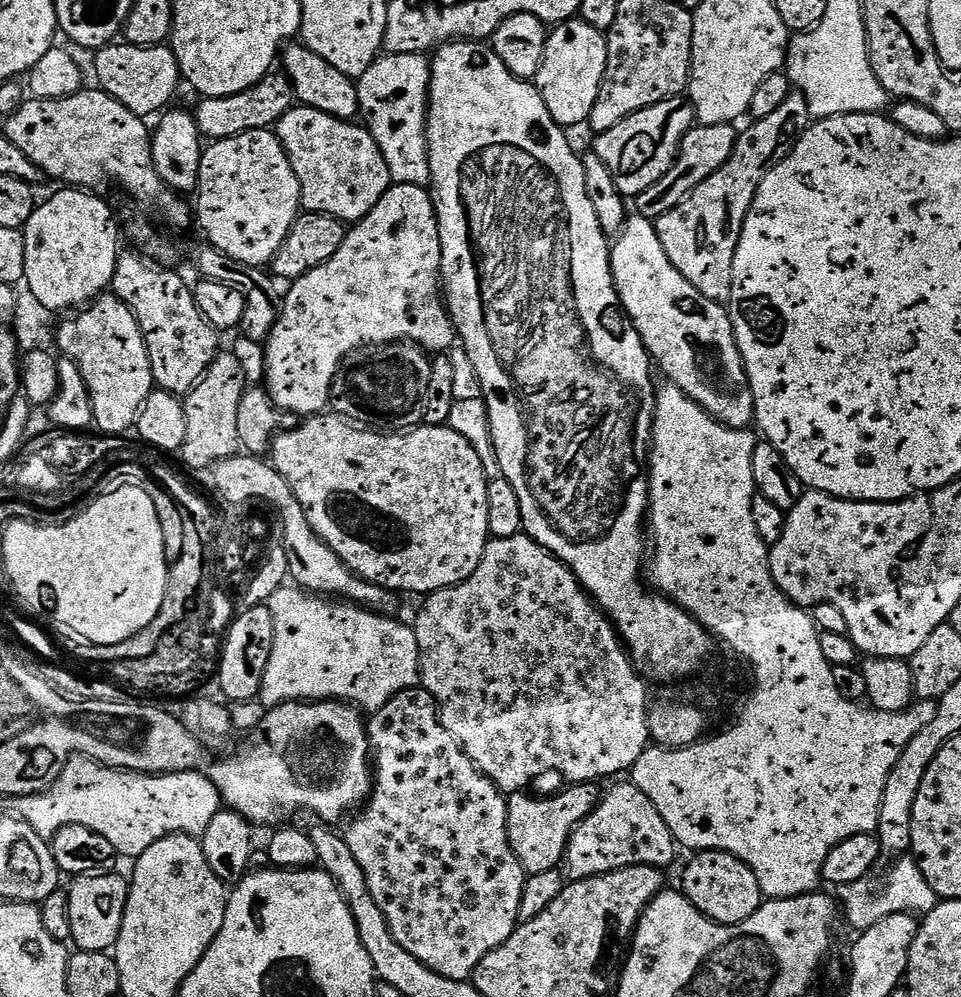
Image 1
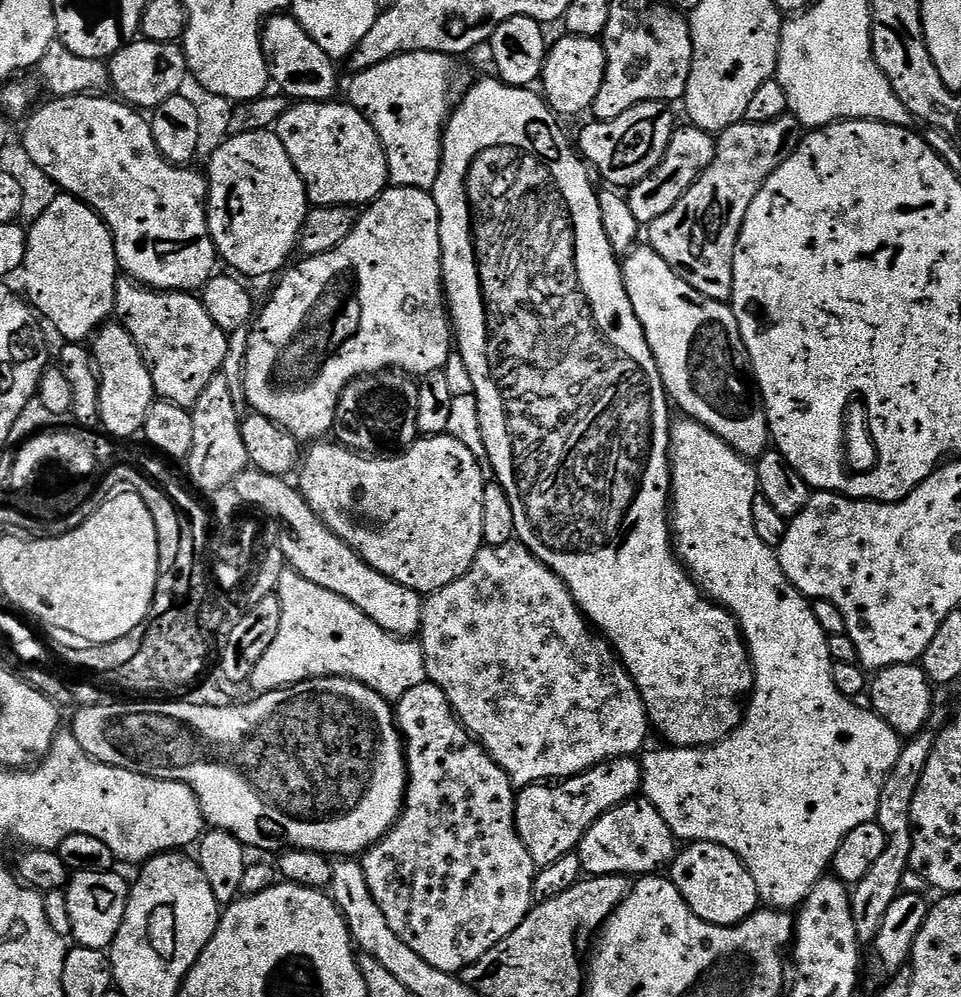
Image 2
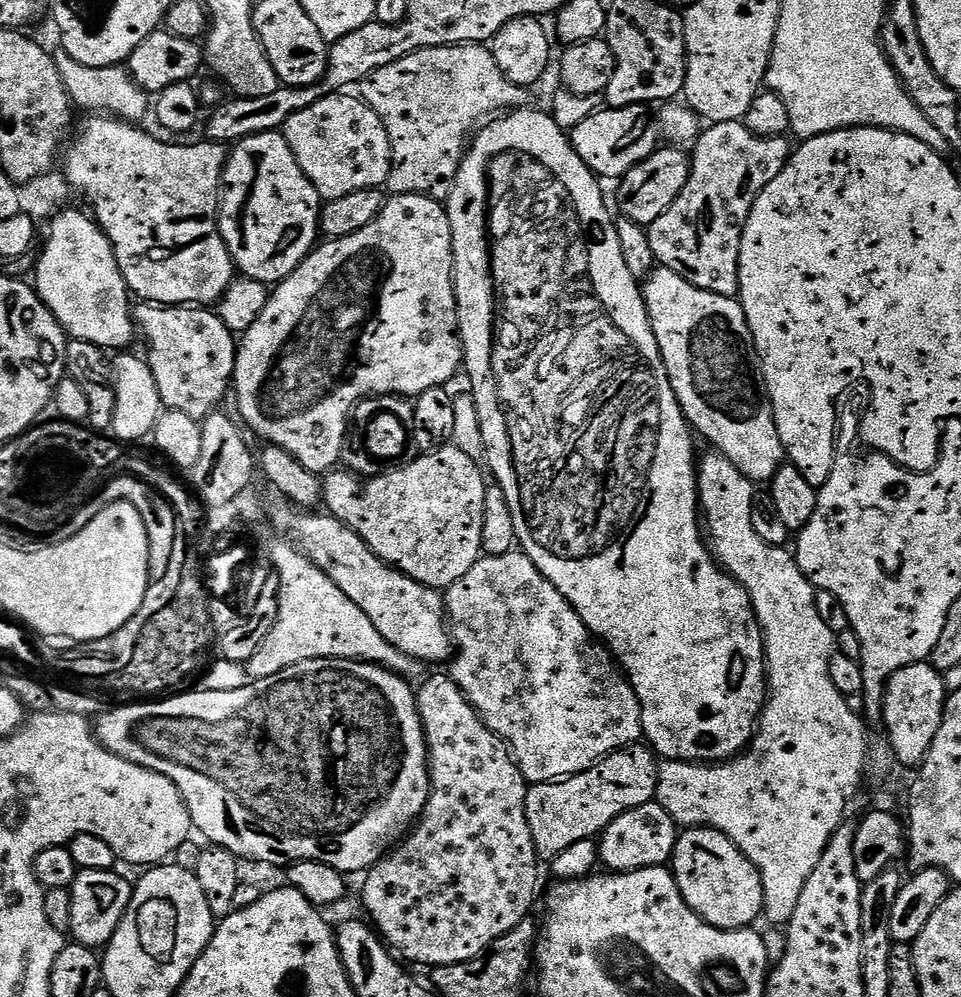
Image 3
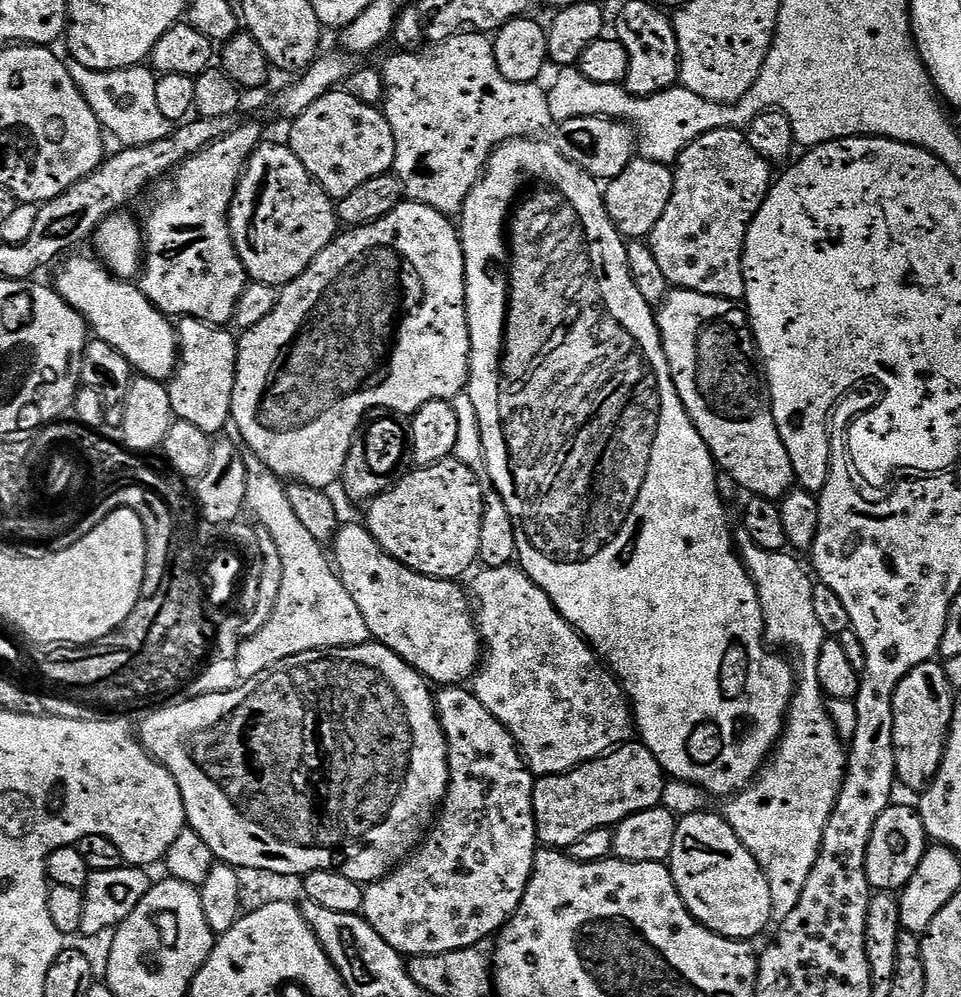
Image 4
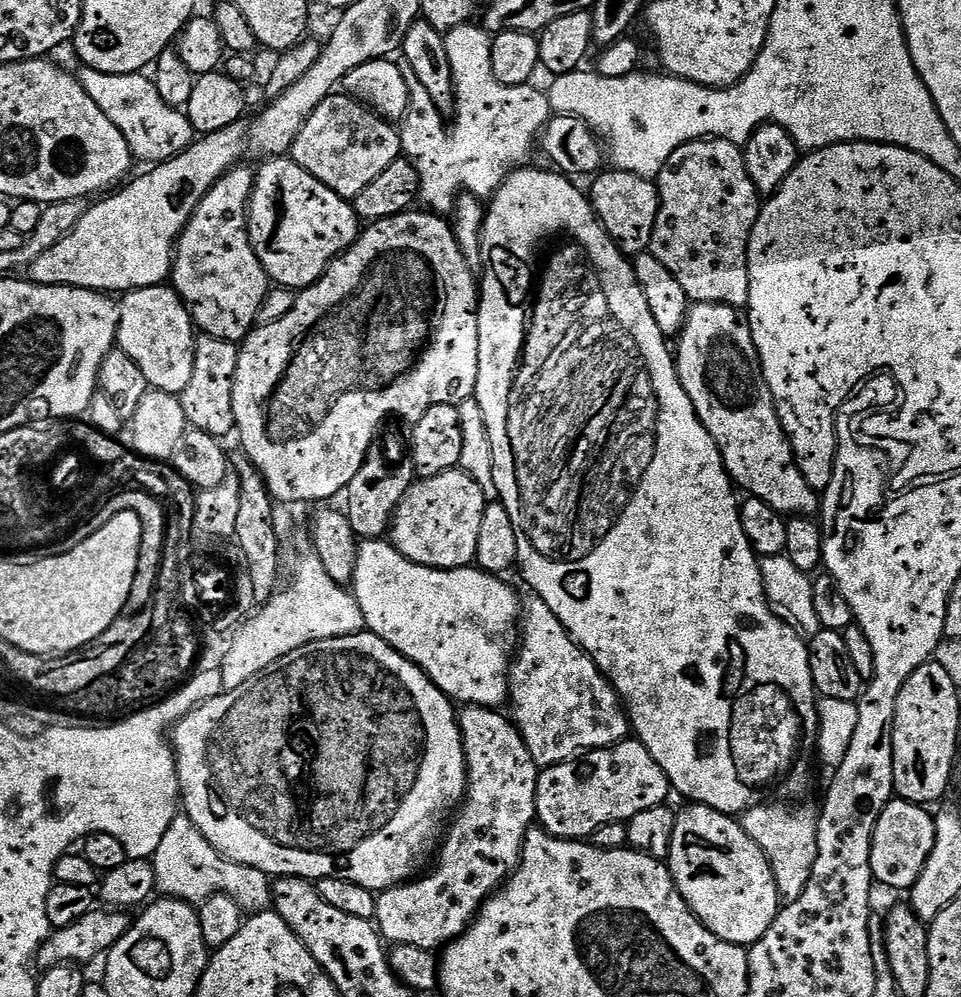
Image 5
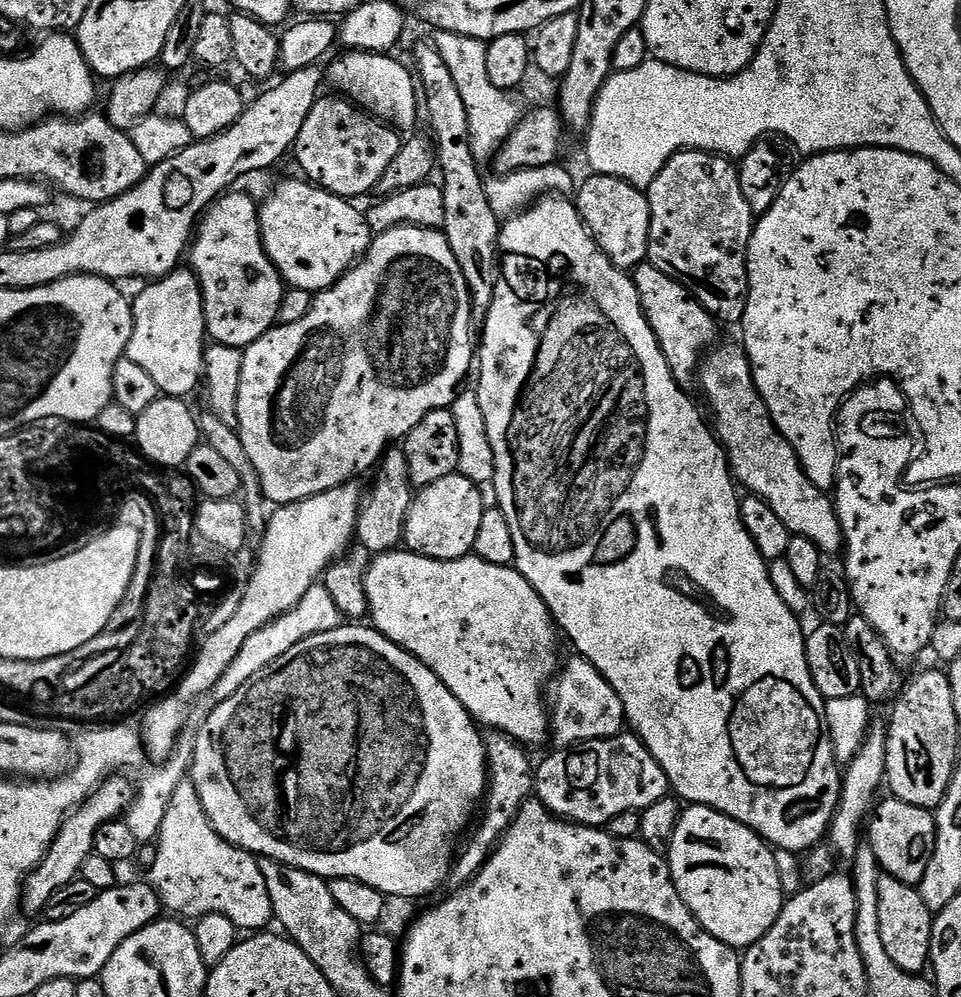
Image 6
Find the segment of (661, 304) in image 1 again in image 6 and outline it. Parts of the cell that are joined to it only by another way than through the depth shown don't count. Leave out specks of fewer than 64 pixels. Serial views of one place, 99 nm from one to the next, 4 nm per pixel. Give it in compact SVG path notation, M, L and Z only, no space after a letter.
M739 343L722 344L713 347L703 357L698 369L698 384L704 387L704 396L712 407L712 416L716 419L714 432L720 441L720 447L724 449L724 455L728 457L728 466L732 470L733 477L743 487L745 484L751 495L762 497L766 506L770 506L770 510L774 510L774 514L778 514L778 518L786 522L793 536L810 538L810 542L814 542L814 546L818 546L821 553L839 553L844 547L844 535L833 497L810 482L790 442L786 442L786 438L782 438L782 434L774 426L770 418L770 410L752 377L752 364L748 361L748 355L743 347Z

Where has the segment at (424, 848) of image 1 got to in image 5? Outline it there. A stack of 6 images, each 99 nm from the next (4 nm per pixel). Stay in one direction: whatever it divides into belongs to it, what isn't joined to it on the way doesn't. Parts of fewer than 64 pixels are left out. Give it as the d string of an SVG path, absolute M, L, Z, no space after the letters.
M477 704L459 709L460 737L464 747L464 761L468 767L468 787L439 845L434 860L436 869L429 876L421 875L377 895L374 927L389 945L405 944L440 950L451 944L472 924L480 913L481 906L504 887L520 863L524 839L536 820L536 783L540 772L534 758L530 758L530 750L526 750L524 736L517 731L511 719L502 713L503 711L483 708Z

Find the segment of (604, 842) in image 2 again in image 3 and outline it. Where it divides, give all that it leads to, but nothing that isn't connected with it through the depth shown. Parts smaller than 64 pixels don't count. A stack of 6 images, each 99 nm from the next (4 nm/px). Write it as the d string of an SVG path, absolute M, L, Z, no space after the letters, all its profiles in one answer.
M643 804L614 818L614 822L600 833L600 864L606 866L608 872L633 872L667 865L674 854L677 835L678 825L660 804Z

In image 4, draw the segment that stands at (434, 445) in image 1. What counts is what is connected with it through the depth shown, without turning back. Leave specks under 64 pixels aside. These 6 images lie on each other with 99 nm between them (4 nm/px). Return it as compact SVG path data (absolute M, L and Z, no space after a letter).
M455 458L425 468L413 467L411 471L401 475L392 487L387 488L381 496L374 497L367 505L368 532L380 543L386 554L390 554L410 570L439 580L459 581L463 572L473 571L472 563L475 565L478 560L478 530L482 528L485 485L480 485L480 480L476 477L479 475L473 468Z

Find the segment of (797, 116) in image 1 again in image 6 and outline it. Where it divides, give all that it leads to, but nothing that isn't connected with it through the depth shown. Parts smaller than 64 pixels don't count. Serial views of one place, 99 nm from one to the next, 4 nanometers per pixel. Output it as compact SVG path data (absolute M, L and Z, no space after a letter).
M685 150L674 154L670 162L654 178L654 182L647 188L646 195L650 202L650 234L648 235L648 259L647 263L653 264L662 274L672 276L679 284L686 286L686 290L694 299L704 307L717 321L728 324L739 325L744 318L746 302L748 301L748 247L752 237L754 227L754 217L750 210L750 202L746 202L746 197L742 194L740 185L740 173L737 165L727 156L717 156L715 152L697 152L695 150Z

